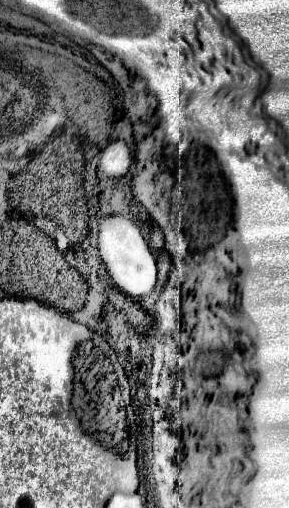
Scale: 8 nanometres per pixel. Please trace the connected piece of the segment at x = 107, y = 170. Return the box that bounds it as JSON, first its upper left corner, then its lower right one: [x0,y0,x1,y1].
[99,141,131,177]

